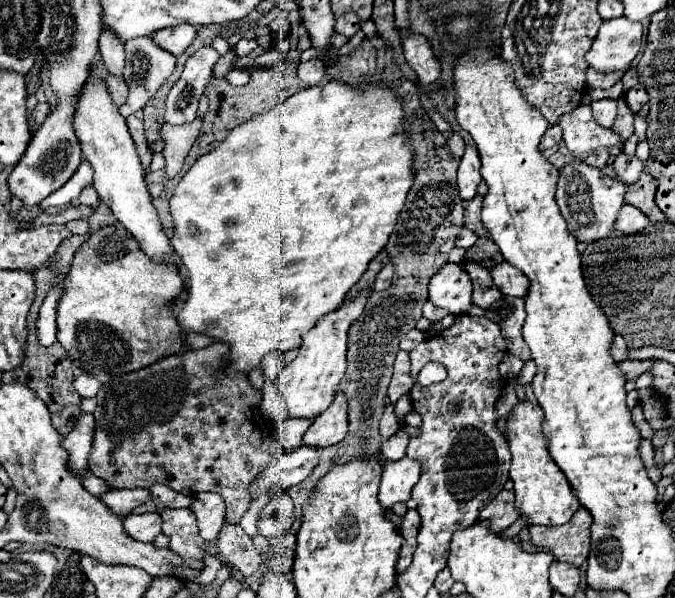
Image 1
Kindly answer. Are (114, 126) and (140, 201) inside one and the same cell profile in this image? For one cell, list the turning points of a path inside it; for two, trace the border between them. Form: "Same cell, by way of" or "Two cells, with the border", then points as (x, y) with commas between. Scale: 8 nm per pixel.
Same cell, by way of (129, 164)

